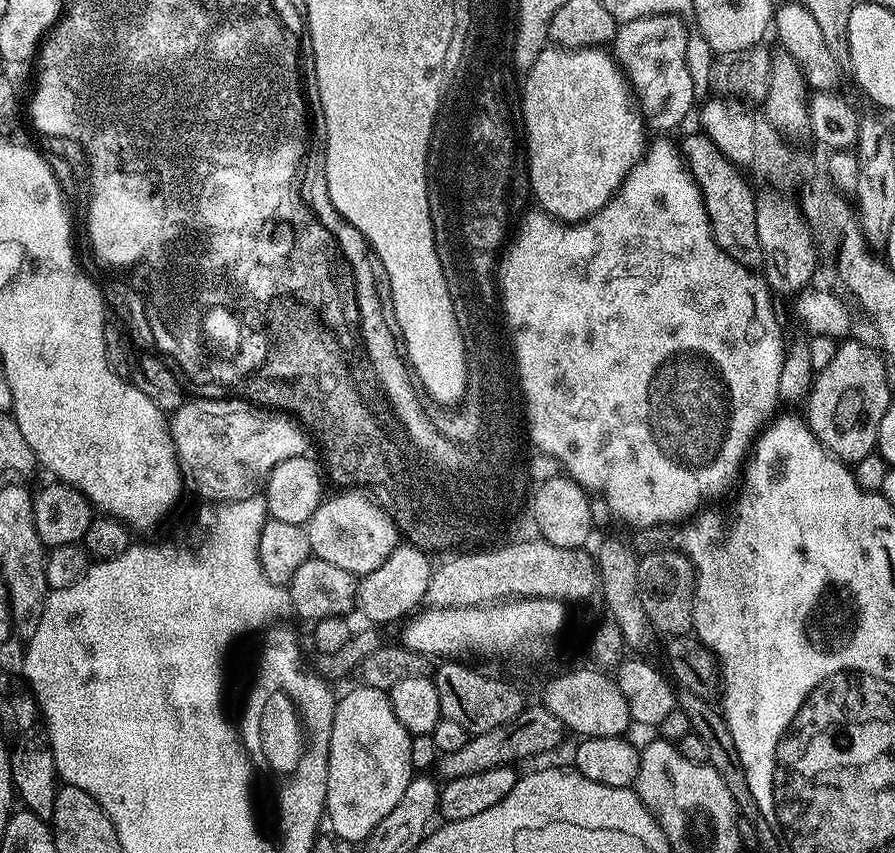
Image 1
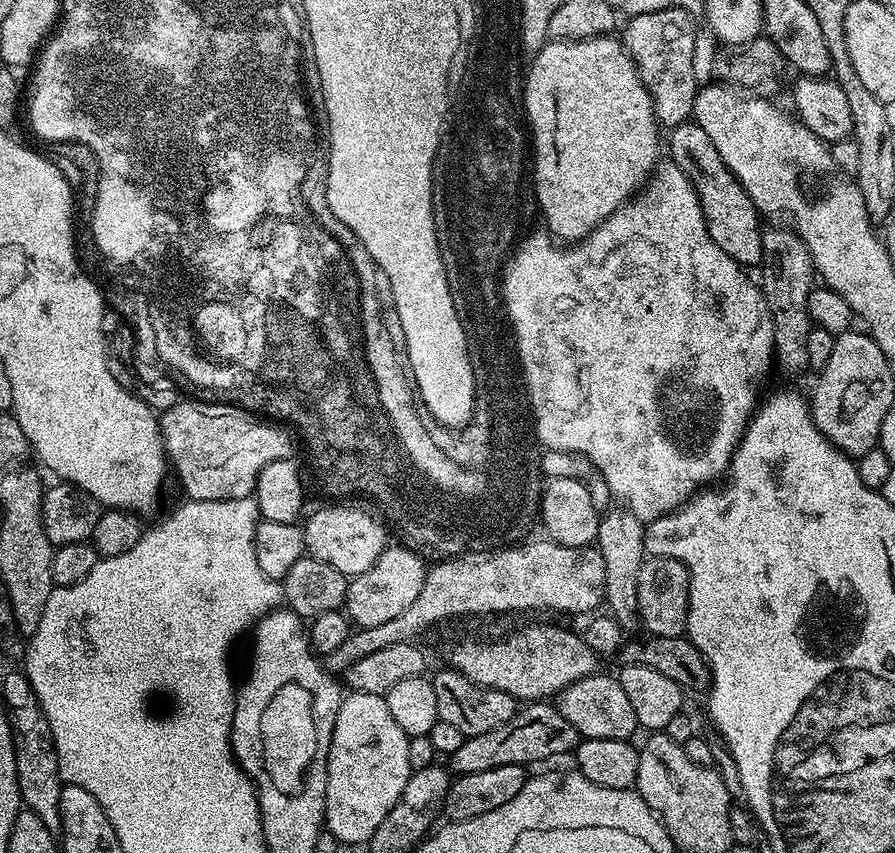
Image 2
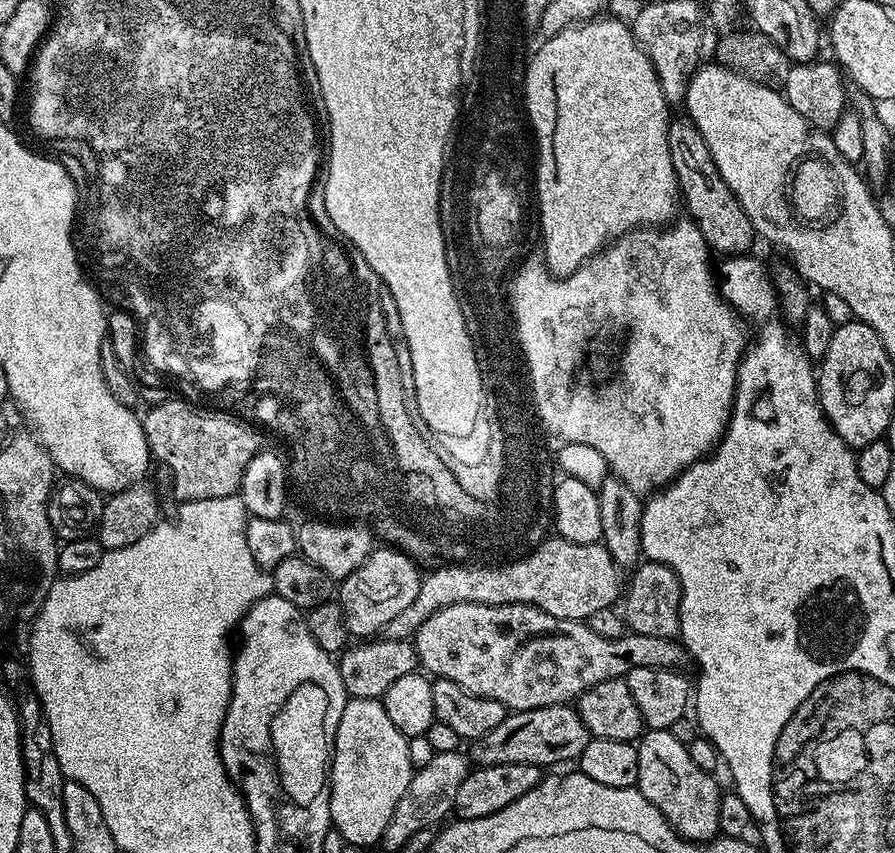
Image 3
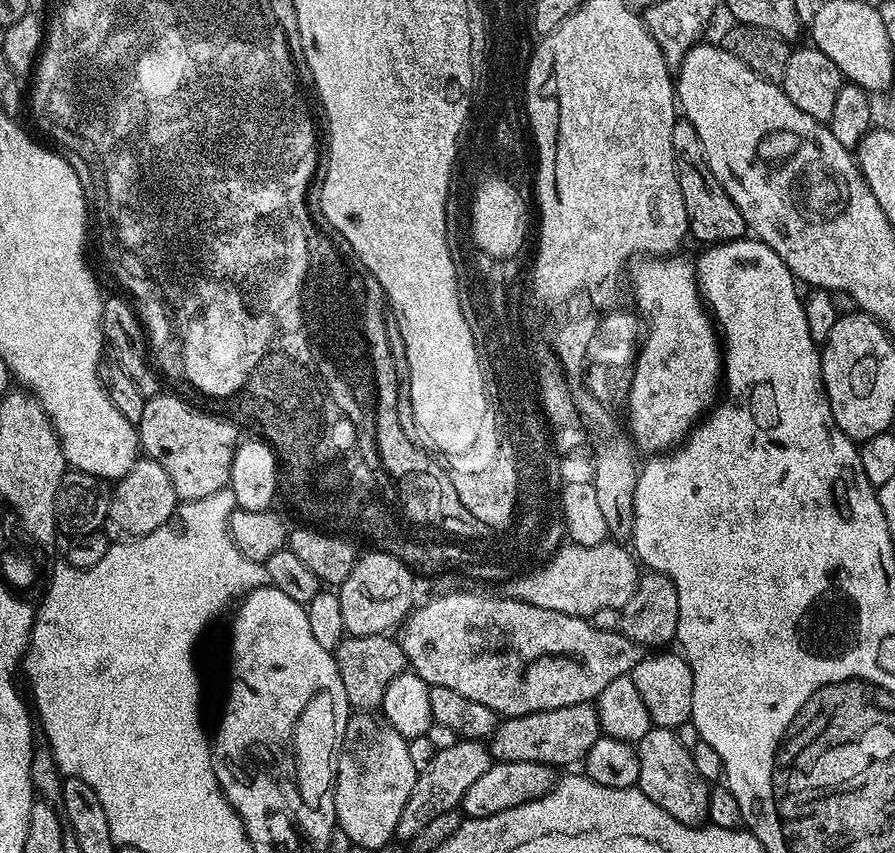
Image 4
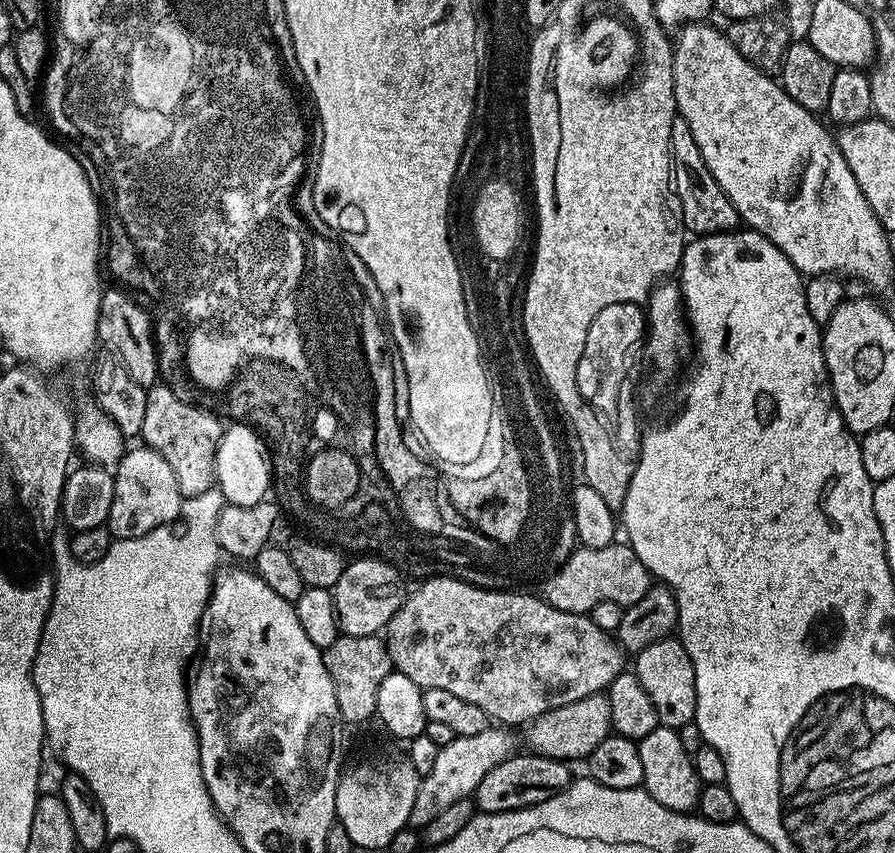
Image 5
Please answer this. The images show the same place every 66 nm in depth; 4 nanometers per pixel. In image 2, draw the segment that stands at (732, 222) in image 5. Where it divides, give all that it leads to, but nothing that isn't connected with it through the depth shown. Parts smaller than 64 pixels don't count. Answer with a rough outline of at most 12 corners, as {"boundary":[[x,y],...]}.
{"boundary":[[710,134],[666,136],[710,238],[741,266],[764,259],[761,213]]}

